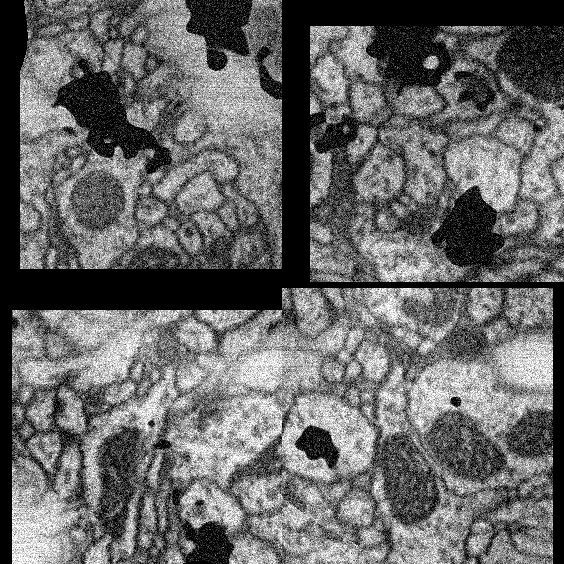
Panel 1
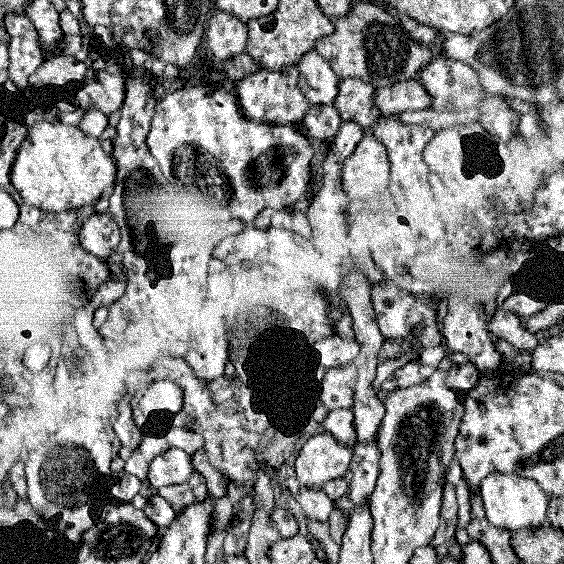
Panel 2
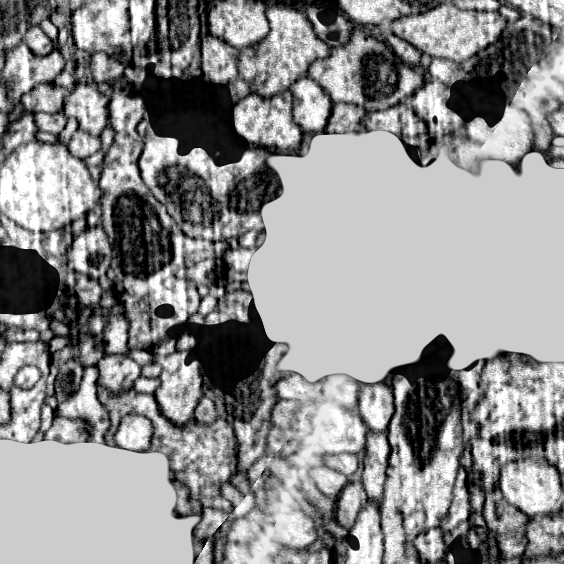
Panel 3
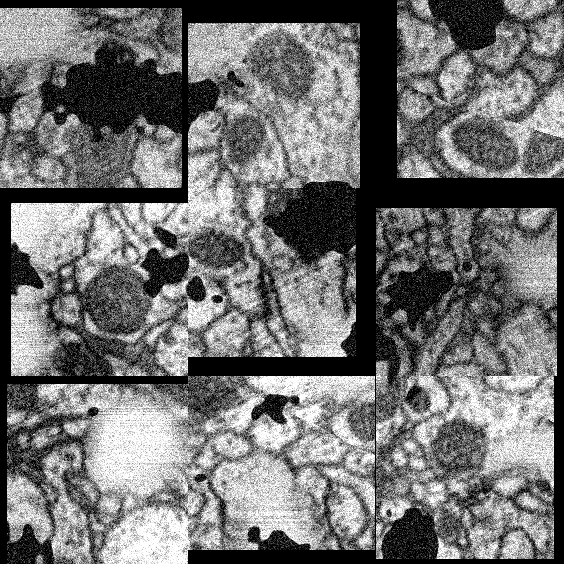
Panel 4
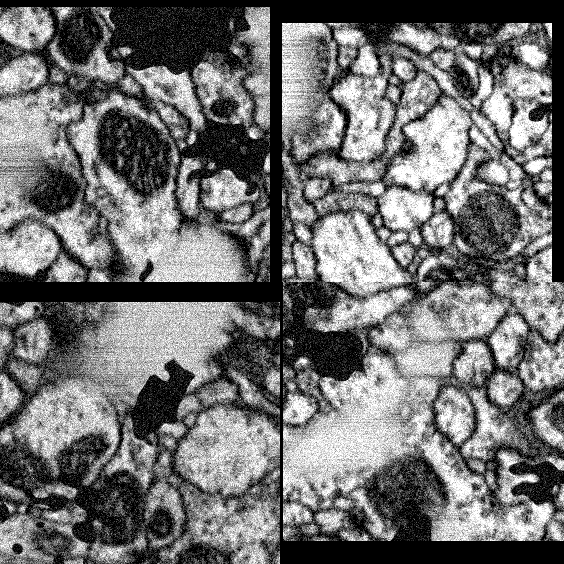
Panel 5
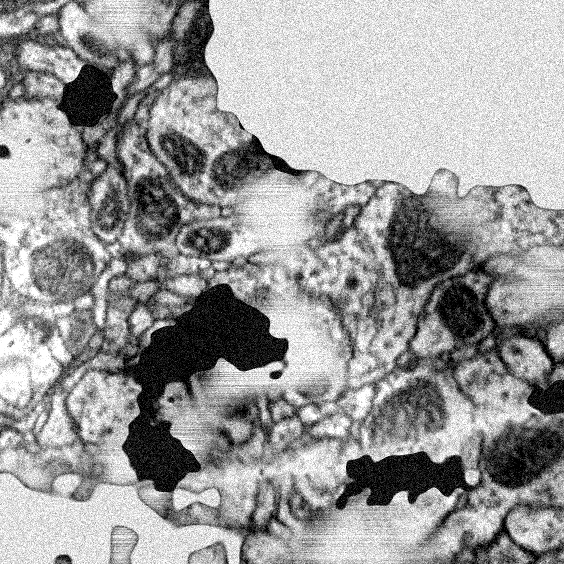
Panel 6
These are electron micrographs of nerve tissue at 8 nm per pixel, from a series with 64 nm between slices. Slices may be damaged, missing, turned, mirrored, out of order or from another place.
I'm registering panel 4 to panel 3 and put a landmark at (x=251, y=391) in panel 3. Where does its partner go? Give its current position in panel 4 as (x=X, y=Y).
(x=81, y=173)

